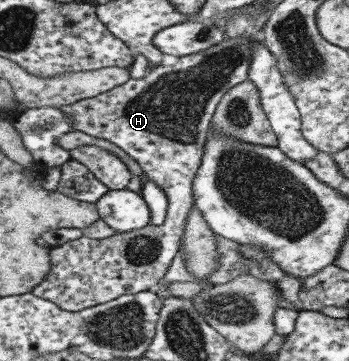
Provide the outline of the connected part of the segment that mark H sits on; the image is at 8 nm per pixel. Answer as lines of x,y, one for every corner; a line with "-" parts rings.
226,36
226,39
202,53
194,53
194,55
184,56
178,59
174,65
168,65
168,67
163,67
158,65
154,69
150,69
142,79
130,79
127,83
123,85
118,85
110,91
106,91
97,95
96,97
89,97
85,100
80,100
79,102
73,103
72,105
65,105
62,107
65,115
69,115
73,119
73,124
71,125
73,129
76,129
78,132
84,132
88,135
97,137
98,139
110,141
113,145
120,147
130,158
132,158
138,165
142,166
144,176
143,178
149,178
150,181
153,181
159,188
166,194
168,200
167,214
165,222
162,225
152,225
150,222
140,229
134,229
134,231
129,231
126,233
116,233
112,237
107,237
100,240
91,240
89,237
79,237
78,239
67,241
59,246
49,247
49,256
50,256
50,269
49,272
45,275
42,285
36,285
32,289
32,293
36,297
46,298
48,301
55,303
60,309
66,311
82,311
83,309
88,309
96,305
118,299
118,297
126,294
140,293
152,290
161,279
166,275
174,256
179,252
181,247
181,239
184,235
185,225
187,222
188,214
190,213
191,207
193,206
193,195
192,195
192,180
196,175
197,169
201,164
202,155
204,155
204,145
206,145
206,136
208,128
211,127
211,119
213,118
214,112
216,111
219,101
222,99
222,96
234,85
239,85
244,81
247,81
248,78
248,67
251,64
252,59
252,43
246,39
246,37
230,37

